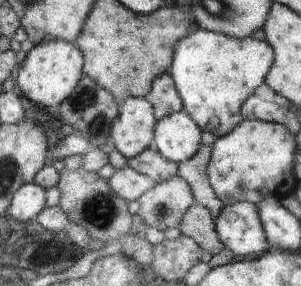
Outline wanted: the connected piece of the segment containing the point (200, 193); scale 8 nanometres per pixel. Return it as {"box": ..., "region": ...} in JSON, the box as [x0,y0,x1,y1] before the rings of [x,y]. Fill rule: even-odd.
{"box":[177,144,224,221],"region":[[[202,144],[189,160],[179,164],[177,174],[189,183],[195,201],[208,209],[215,221],[224,203],[218,199],[209,182],[207,167],[210,158],[211,147]]]}

